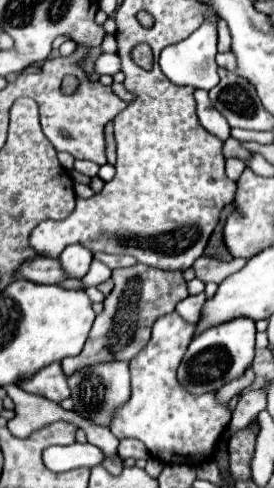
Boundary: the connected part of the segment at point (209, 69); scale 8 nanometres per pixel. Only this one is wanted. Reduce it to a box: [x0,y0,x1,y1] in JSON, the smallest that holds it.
[160,22,218,90]

